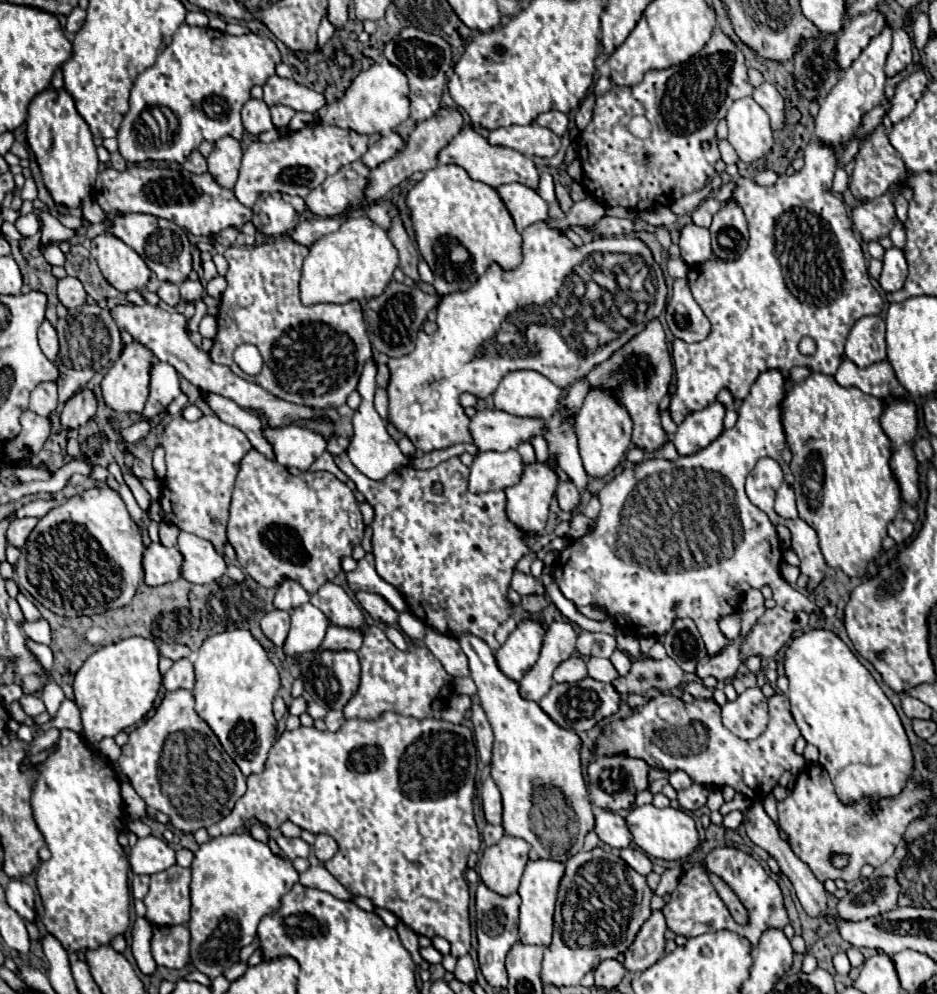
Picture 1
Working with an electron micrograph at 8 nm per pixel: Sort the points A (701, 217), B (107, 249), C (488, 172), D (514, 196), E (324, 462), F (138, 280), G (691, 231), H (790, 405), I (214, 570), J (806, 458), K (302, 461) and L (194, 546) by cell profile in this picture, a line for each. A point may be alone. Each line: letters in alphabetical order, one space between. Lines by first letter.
A
B F
C
D
E
G
H J
I L
K

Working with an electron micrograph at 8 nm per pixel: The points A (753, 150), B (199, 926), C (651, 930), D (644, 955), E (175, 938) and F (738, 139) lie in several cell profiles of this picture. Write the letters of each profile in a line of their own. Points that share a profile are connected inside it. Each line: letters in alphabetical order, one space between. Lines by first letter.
A F
B
C D
E

